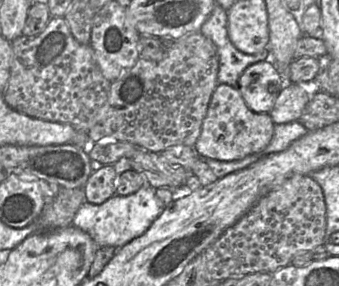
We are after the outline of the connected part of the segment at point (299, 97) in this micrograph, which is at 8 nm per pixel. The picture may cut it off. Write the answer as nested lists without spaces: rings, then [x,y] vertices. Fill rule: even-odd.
[[[286,82],[279,92],[269,115],[274,124],[298,121],[316,88]]]

